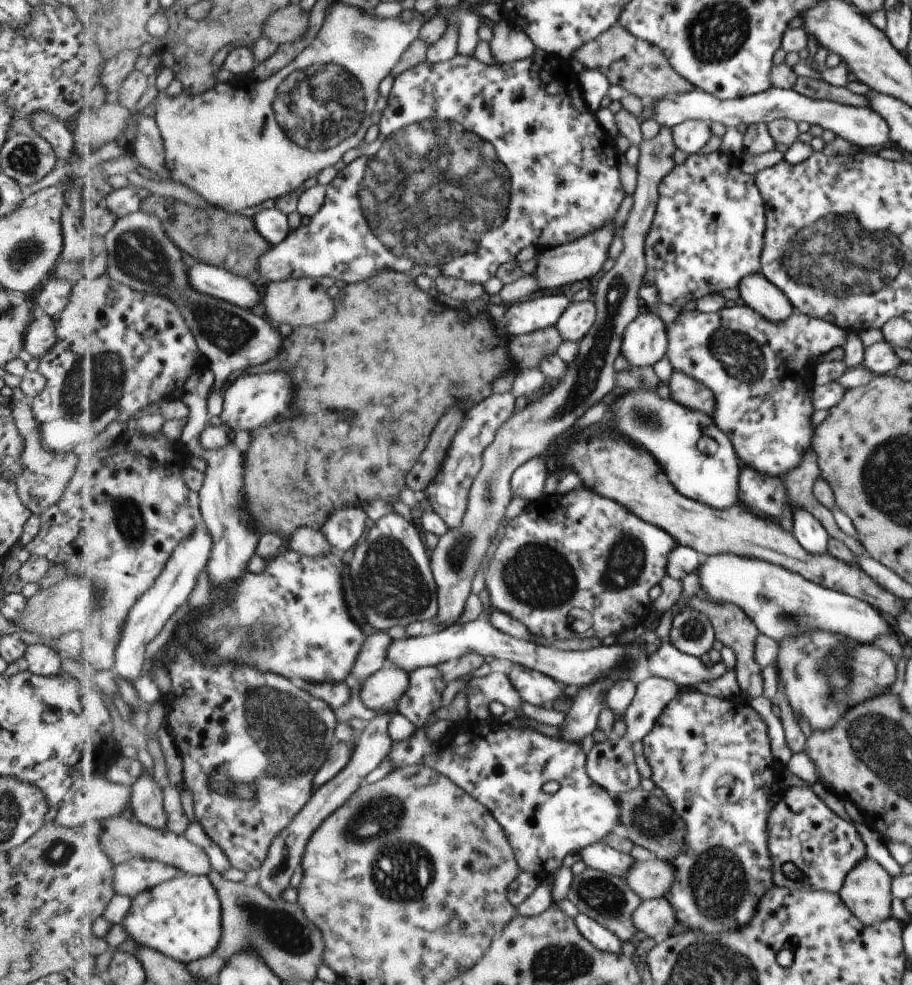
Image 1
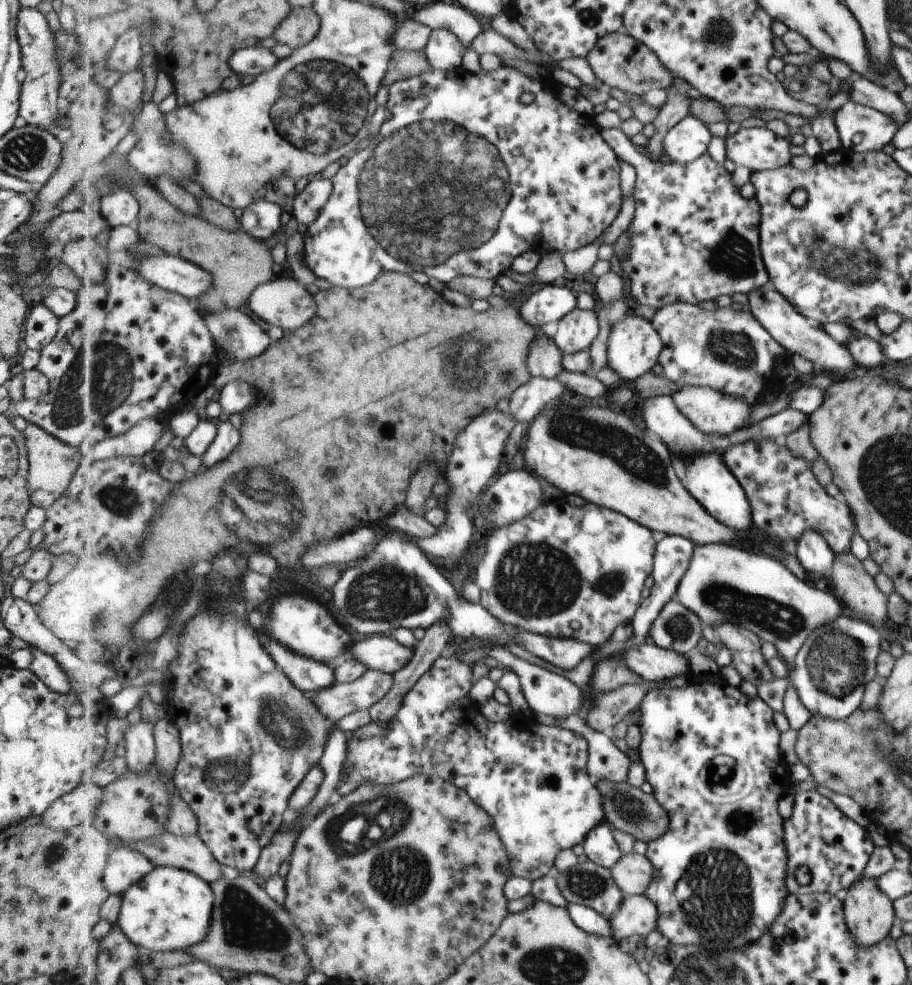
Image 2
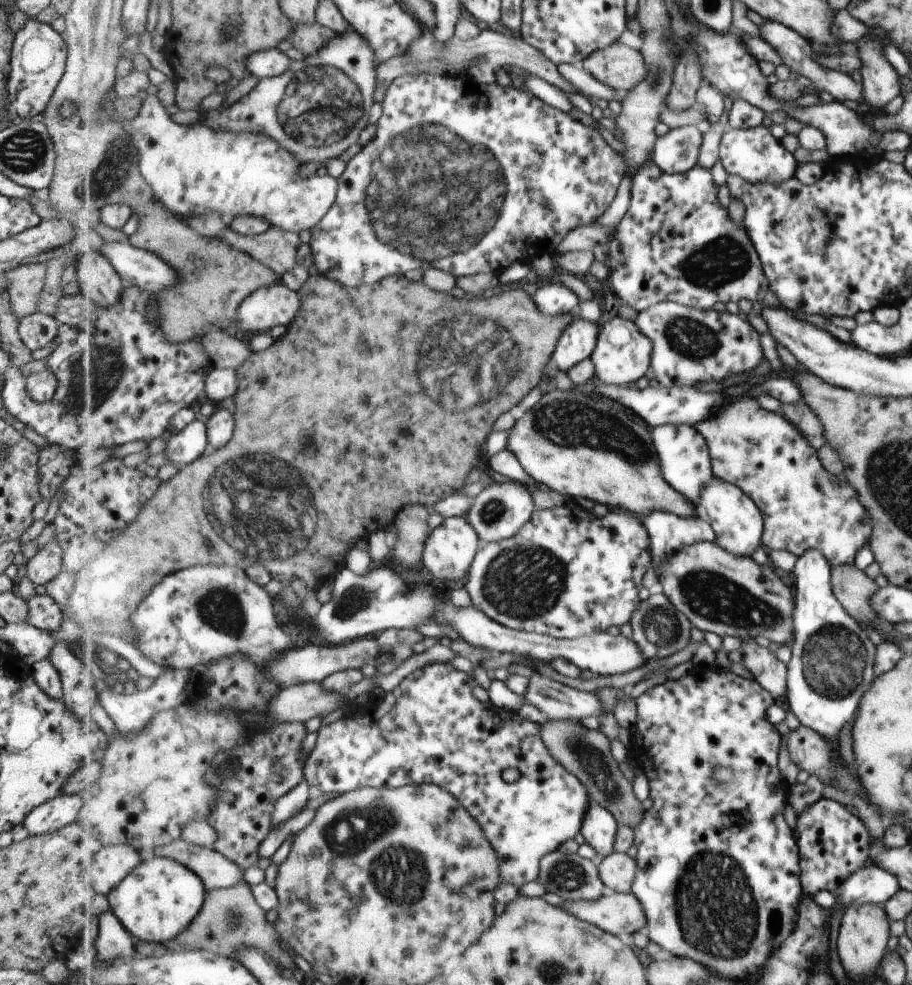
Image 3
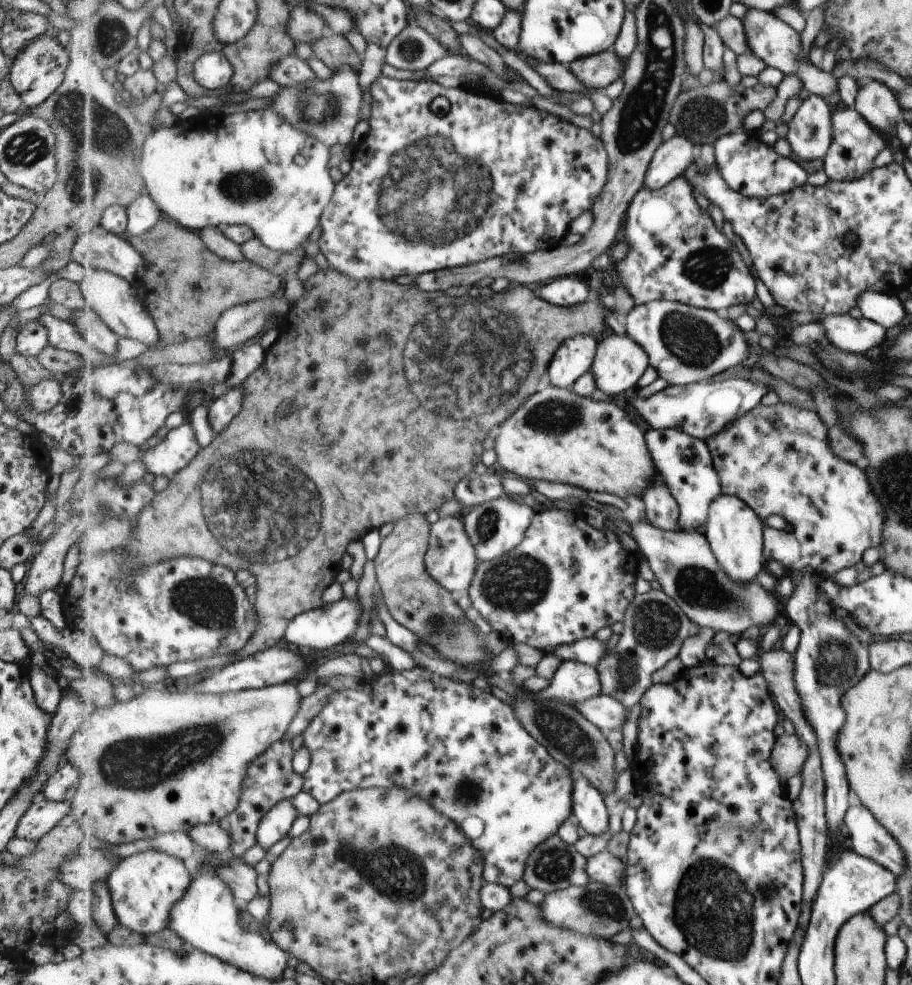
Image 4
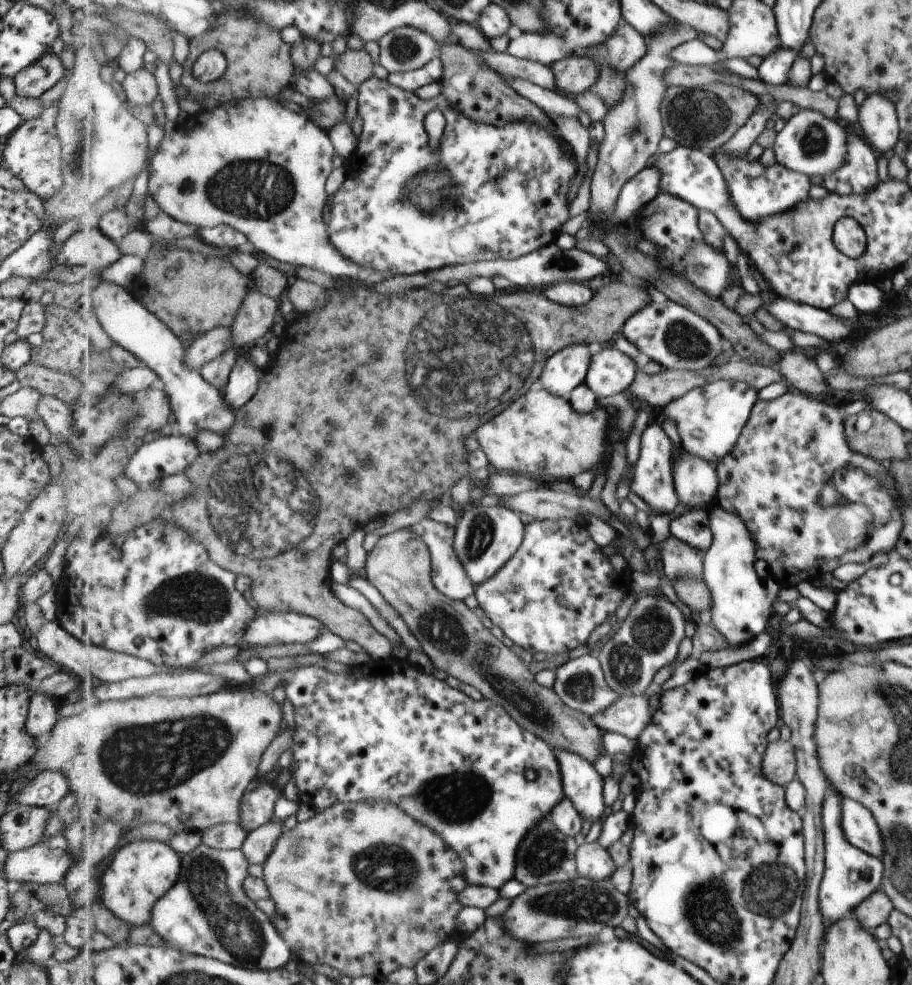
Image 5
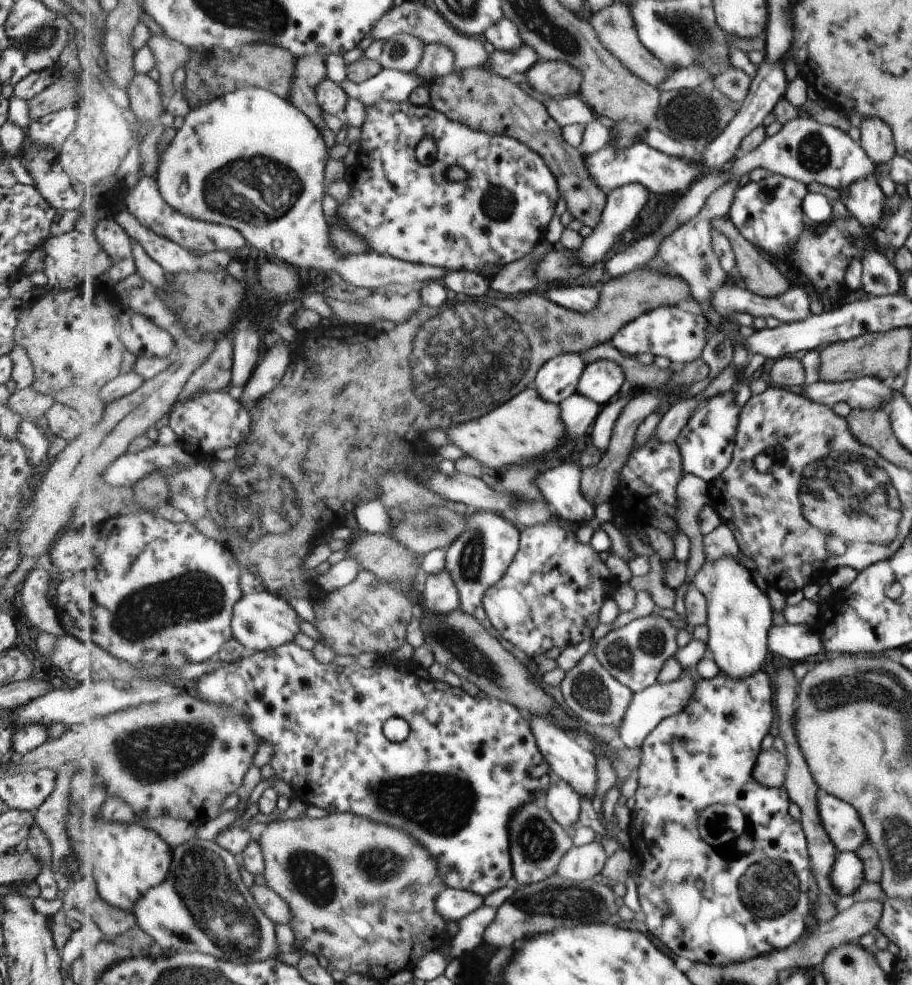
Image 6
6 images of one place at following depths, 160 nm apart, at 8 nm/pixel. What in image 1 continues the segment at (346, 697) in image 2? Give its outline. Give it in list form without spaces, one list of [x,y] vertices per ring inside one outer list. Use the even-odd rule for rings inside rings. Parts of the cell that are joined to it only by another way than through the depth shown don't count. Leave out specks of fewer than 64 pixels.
[[[388,664],[365,681],[359,696],[367,708],[375,711],[397,706],[409,689],[410,674],[393,664]]]

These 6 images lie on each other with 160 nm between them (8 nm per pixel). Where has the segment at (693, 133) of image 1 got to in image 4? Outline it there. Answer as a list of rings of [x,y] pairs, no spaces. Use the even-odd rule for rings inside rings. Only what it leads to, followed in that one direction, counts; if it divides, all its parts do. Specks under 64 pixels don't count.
[[[678,133],[668,141],[663,141],[661,146],[658,146],[653,160],[651,161],[644,186],[652,188],[653,190],[659,190],[671,184],[676,178],[683,177],[685,171],[693,165],[696,159],[697,148],[698,146],[689,137]]]

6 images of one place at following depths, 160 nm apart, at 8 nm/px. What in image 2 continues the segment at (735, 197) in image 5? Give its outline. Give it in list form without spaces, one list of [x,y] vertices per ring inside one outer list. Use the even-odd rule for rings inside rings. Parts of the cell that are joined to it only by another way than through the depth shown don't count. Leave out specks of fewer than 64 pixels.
[[[767,127],[742,128],[726,140],[728,158],[737,166],[746,166],[751,173],[763,169],[774,169],[789,163],[791,158],[789,145],[789,140],[778,137]]]

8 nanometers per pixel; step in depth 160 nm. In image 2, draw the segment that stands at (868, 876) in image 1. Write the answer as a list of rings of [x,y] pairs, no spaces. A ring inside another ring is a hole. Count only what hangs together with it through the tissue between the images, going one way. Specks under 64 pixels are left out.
[[[859,877],[843,896],[842,906],[845,923],[854,938],[862,947],[878,943],[887,936],[893,922],[894,905],[890,898],[878,887],[877,879]]]

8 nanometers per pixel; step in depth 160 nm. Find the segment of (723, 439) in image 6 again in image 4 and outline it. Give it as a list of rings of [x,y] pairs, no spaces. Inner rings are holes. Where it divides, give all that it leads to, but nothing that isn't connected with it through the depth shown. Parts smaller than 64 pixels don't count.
[[[747,379],[701,381],[693,385],[668,385],[662,391],[643,398],[631,393],[628,402],[653,429],[681,429],[691,436],[707,440],[719,434],[739,417],[747,414],[763,398],[768,386]]]

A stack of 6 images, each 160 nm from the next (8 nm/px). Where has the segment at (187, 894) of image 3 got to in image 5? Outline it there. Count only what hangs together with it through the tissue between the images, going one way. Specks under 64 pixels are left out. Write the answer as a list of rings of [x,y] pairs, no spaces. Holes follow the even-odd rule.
[[[160,841],[121,842],[102,875],[102,902],[131,927],[150,925],[155,904],[182,875],[182,856]]]

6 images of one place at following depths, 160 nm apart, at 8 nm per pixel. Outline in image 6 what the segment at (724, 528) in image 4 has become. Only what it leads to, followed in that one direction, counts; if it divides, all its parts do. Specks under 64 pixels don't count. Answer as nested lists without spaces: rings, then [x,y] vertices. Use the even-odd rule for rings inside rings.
[[[726,556],[707,561],[693,578],[693,586],[707,597],[707,625],[710,630],[707,644],[720,672],[742,679],[761,669],[767,652],[766,634],[772,625],[773,610],[755,574],[739,560]]]

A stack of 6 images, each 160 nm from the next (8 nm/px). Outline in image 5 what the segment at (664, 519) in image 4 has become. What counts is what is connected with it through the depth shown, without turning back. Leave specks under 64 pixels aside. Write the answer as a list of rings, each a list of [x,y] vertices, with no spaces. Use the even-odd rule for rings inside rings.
[[[649,424],[644,430],[640,448],[640,457],[635,464],[634,477],[631,480],[630,491],[637,494],[645,503],[659,515],[673,514],[679,506],[679,496],[676,492],[673,473],[673,442],[667,436],[666,424]]]

